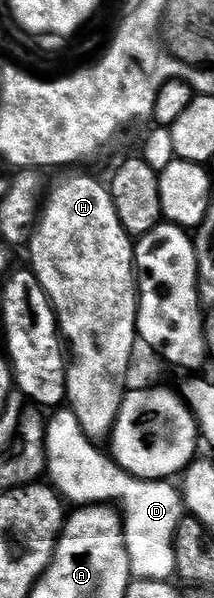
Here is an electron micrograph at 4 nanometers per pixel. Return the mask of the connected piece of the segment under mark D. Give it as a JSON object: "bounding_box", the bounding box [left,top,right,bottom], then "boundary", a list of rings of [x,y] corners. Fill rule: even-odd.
{"bounding_box":[45,407,183,581],"boundary":[[[61,407],[48,422],[45,432],[45,453],[49,456],[47,477],[55,486],[58,494],[66,502],[81,501],[82,506],[88,507],[94,503],[117,503],[121,501],[120,508],[124,511],[125,545],[129,549],[129,567],[134,578],[146,577],[152,581],[169,581],[176,574],[175,547],[173,540],[183,516],[183,497],[168,480],[141,481],[133,477],[128,471],[120,468],[108,452],[100,453],[98,446],[83,431],[79,419],[75,419],[72,409]]]}

